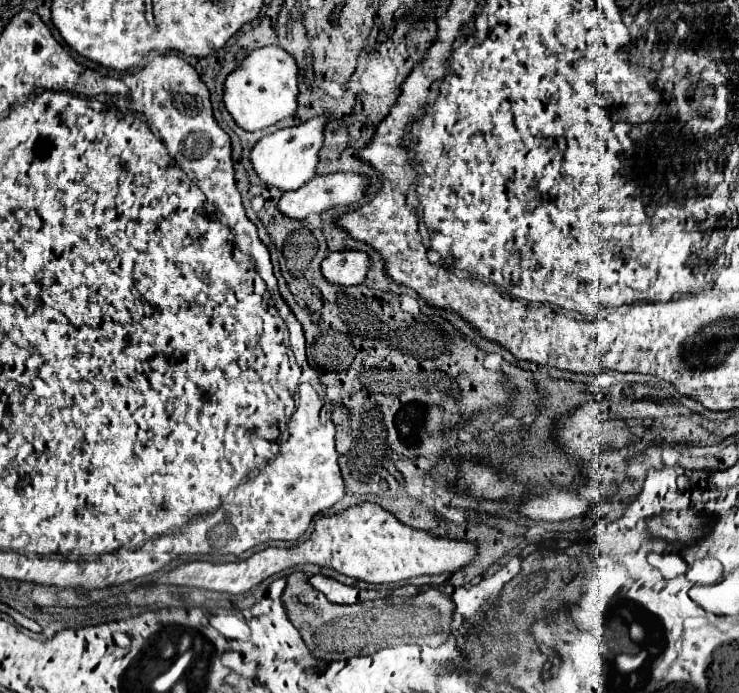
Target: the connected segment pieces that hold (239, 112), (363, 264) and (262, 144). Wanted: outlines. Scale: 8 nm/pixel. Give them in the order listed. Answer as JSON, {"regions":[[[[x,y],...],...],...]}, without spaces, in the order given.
{"regions":[[[[269,45],[263,49],[255,49],[247,55],[247,59],[227,77],[225,81],[225,107],[237,121],[237,125],[245,131],[261,131],[271,127],[297,111],[297,97],[299,97],[299,79],[301,69],[295,57],[279,47]]],[[[357,249],[329,253],[321,263],[325,279],[337,285],[361,285],[367,279],[369,267],[369,255]]],[[[321,113],[301,125],[281,129],[273,135],[267,135],[257,141],[257,145],[251,151],[251,163],[259,179],[267,185],[279,187],[281,191],[293,191],[303,187],[307,181],[315,179],[317,165],[319,165],[319,153],[323,149],[325,139],[325,127],[331,123],[329,113]]]]}

